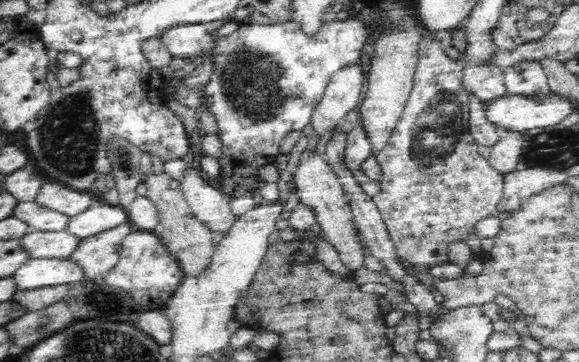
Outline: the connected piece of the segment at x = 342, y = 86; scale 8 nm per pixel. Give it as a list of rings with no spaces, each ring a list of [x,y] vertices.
[[[362,63],[343,65],[330,80],[322,101],[314,110],[311,124],[318,137],[332,131],[349,113],[361,105],[366,90],[368,74]]]

